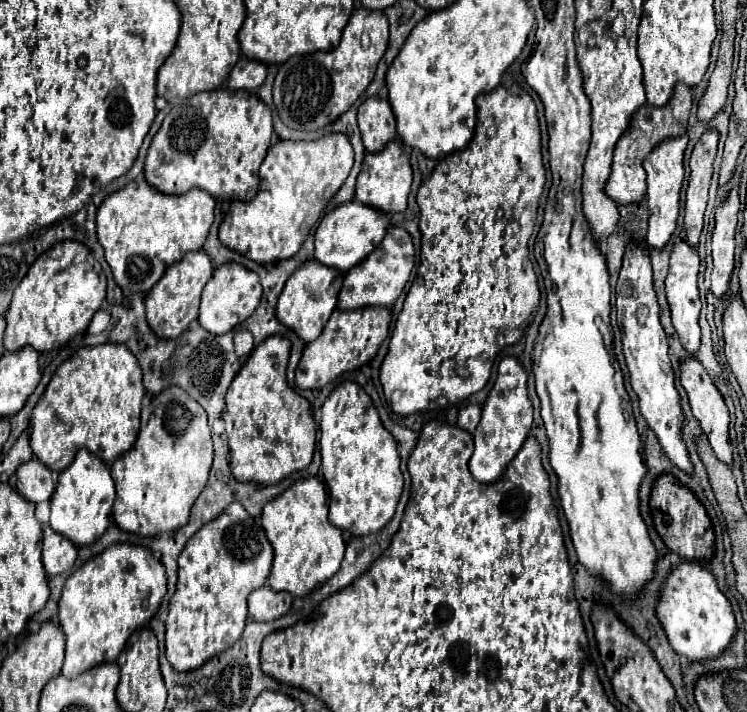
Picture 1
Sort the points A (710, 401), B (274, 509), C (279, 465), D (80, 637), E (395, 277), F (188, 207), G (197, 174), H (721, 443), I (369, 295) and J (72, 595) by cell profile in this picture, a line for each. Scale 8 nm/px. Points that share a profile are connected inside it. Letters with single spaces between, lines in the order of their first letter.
A H
B
C
D J
E I
F
G

